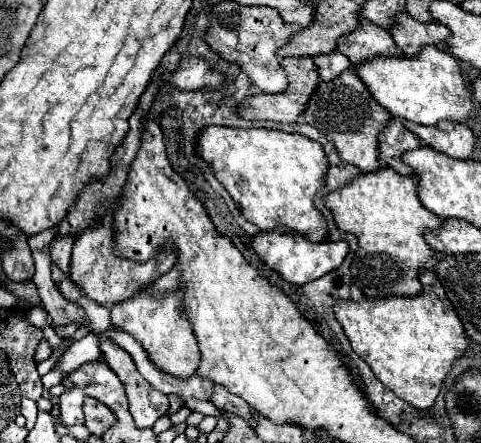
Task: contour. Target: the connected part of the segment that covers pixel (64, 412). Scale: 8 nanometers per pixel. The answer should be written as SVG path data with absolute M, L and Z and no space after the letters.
M74 387L72 391L64 391L60 395L60 421L64 427L84 425L82 403L84 403L84 393L78 387Z

